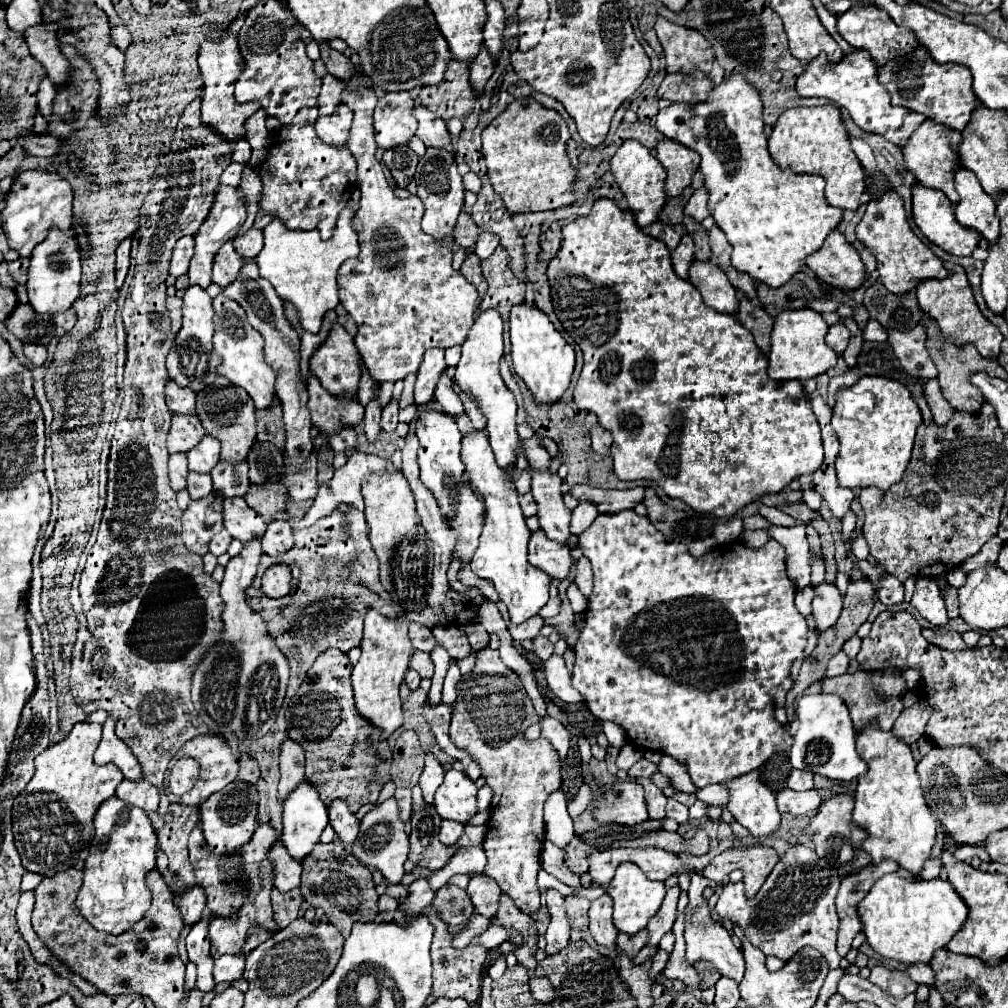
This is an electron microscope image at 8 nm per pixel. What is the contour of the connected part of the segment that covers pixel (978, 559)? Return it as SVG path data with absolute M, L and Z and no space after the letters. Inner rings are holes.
M991 536L975 556L969 556L969 558L959 566L959 570L963 570L963 572L967 574L967 572L975 570L975 566L983 566L983 564L987 564L987 562L995 562L997 556L999 556L1001 544L1003 544L1003 540L1001 540L999 536Z

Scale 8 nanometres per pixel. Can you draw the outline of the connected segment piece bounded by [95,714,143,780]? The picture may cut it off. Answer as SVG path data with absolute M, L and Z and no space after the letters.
M109 714L105 724L103 724L103 738L95 750L95 762L97 764L115 764L125 778L129 780L141 780L143 778L143 772L141 772L141 766L137 762L137 758L133 756L131 748L121 740L117 738L115 734L115 720L113 716Z

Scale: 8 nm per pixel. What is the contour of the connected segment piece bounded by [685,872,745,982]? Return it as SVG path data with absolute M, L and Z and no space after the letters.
M687 872L691 886L689 886L689 906L685 910L685 942L687 942L687 960L689 964L697 964L699 960L707 960L713 966L717 966L717 970L721 972L721 976L727 976L735 982L741 982L743 972L745 972L745 962L743 962L743 954L737 950L737 946L731 940L731 934L725 930L725 926L715 924L709 912L709 904L703 898L703 890L705 886L709 886L711 882L705 876L699 876L697 872Z

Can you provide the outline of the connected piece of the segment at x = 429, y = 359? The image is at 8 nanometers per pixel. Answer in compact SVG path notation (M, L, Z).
M431 348L427 350L423 364L417 372L415 382L415 404L427 404L433 398L433 390L437 386L439 376L445 372L445 350L443 348Z

